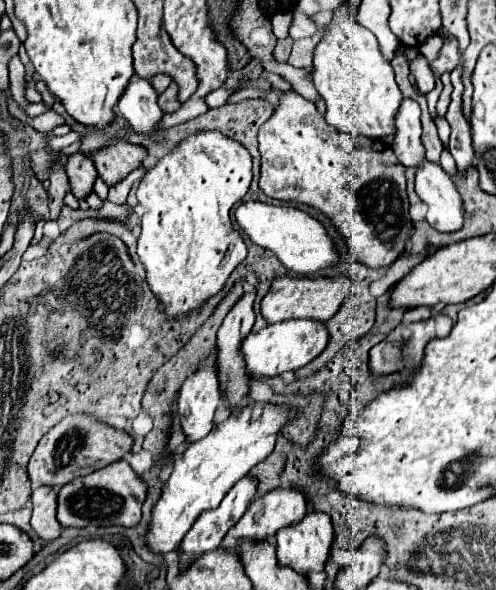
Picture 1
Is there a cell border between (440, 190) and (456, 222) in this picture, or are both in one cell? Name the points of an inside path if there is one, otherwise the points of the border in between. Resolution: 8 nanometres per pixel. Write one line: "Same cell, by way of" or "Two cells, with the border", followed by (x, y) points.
Same cell, by way of (450, 213)

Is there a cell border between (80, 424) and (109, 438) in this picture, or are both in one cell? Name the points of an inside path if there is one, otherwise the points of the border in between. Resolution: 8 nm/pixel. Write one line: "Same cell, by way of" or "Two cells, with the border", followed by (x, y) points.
Same cell, by way of (97, 427)

